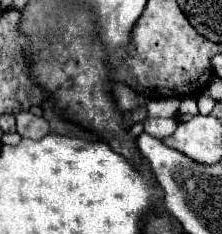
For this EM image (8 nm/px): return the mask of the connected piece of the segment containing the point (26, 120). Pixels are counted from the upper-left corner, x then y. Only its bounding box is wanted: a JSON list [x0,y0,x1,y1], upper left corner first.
[17,113,49,139]

